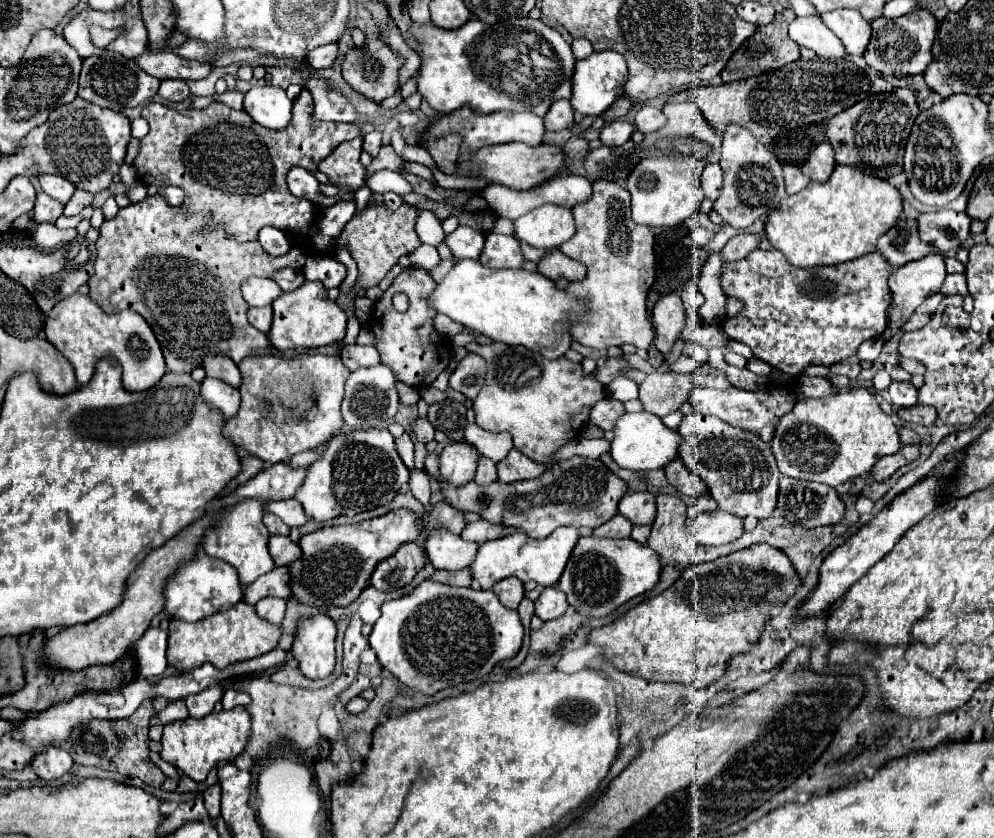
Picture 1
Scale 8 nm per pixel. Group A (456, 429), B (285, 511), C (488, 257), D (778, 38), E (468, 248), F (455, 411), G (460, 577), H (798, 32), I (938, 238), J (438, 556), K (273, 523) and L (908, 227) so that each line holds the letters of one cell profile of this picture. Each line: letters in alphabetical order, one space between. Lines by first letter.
A F
B
C
D
E
G
H
I
J
K
L

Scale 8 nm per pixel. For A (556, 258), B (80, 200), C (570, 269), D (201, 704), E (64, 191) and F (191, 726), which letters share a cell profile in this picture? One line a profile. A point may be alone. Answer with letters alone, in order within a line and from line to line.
A C
B
D
E
F

